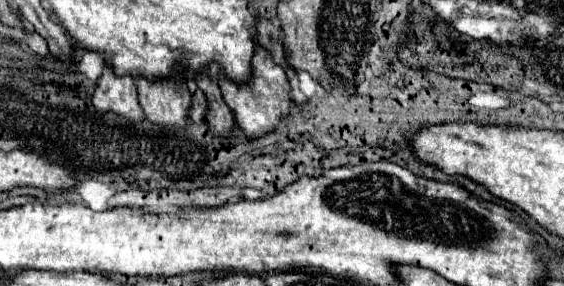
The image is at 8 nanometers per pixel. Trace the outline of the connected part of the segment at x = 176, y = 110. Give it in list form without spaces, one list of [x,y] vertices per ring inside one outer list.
[[[137,79],[139,103],[145,111],[147,121],[159,127],[187,127],[189,125],[189,105],[191,93],[185,85],[175,85],[173,79],[149,83],[147,79]]]

